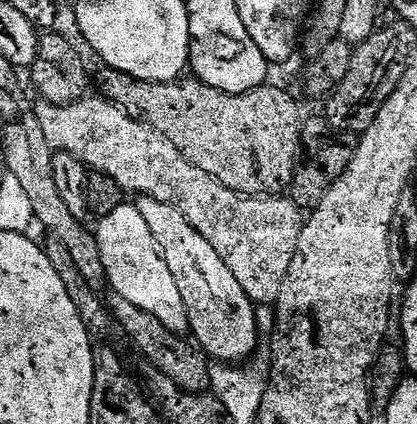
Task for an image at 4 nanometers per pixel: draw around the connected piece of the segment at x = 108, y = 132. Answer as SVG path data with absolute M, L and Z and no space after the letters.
M86 96L80 102L72 102L66 106L56 106L50 102L41 100L35 106L39 116L39 125L47 135L47 144L55 152L70 154L85 163L90 171L106 174L119 184L122 190L133 196L142 198L154 198L168 206L179 208L183 216L197 229L199 236L223 256L223 264L231 268L235 280L239 280L243 292L255 304L276 303L279 292L283 292L283 284L287 272L291 268L291 260L295 260L295 252L299 248L299 236L303 225L303 211L301 207L293 203L289 196L250 196L240 194L223 184L219 184L203 168L195 168L155 128L151 128L146 122L140 122L137 118L127 116L113 102L109 102L100 96Z

